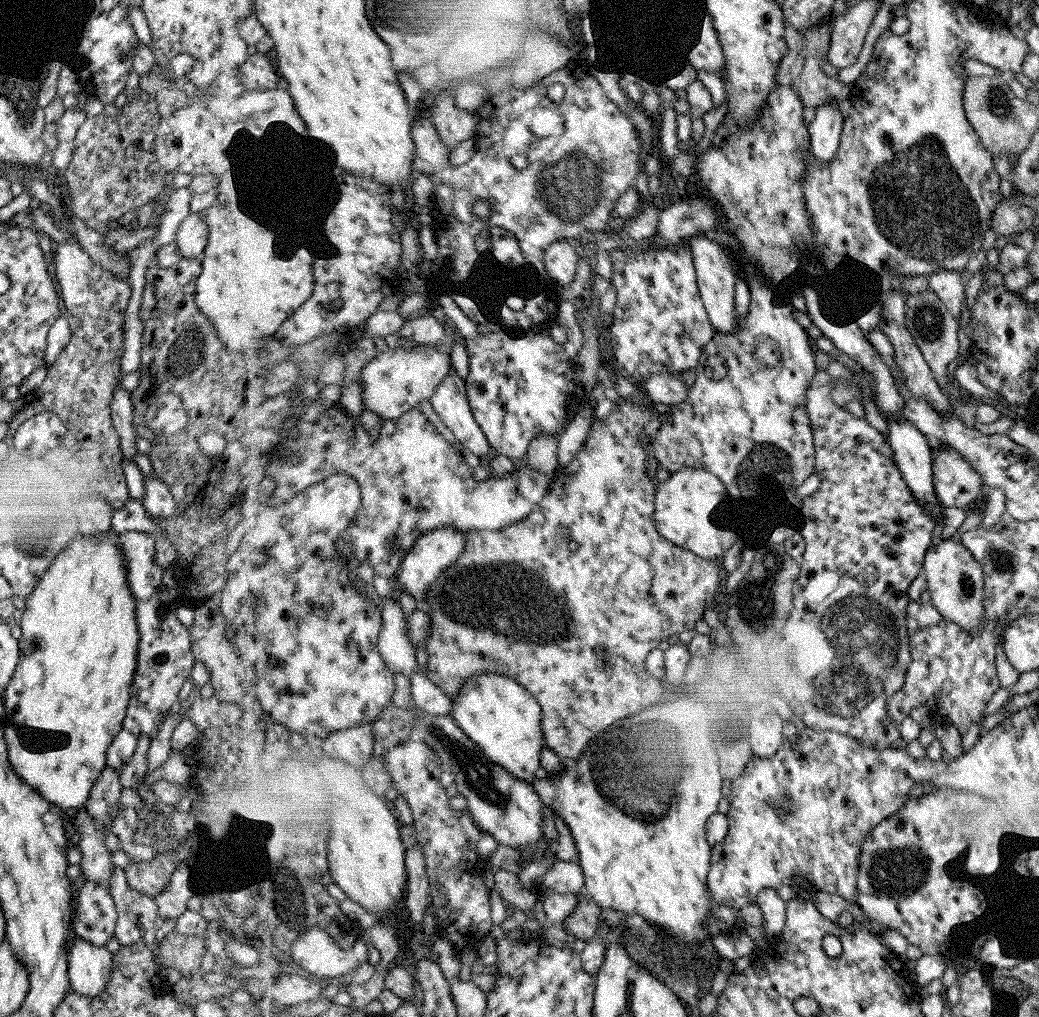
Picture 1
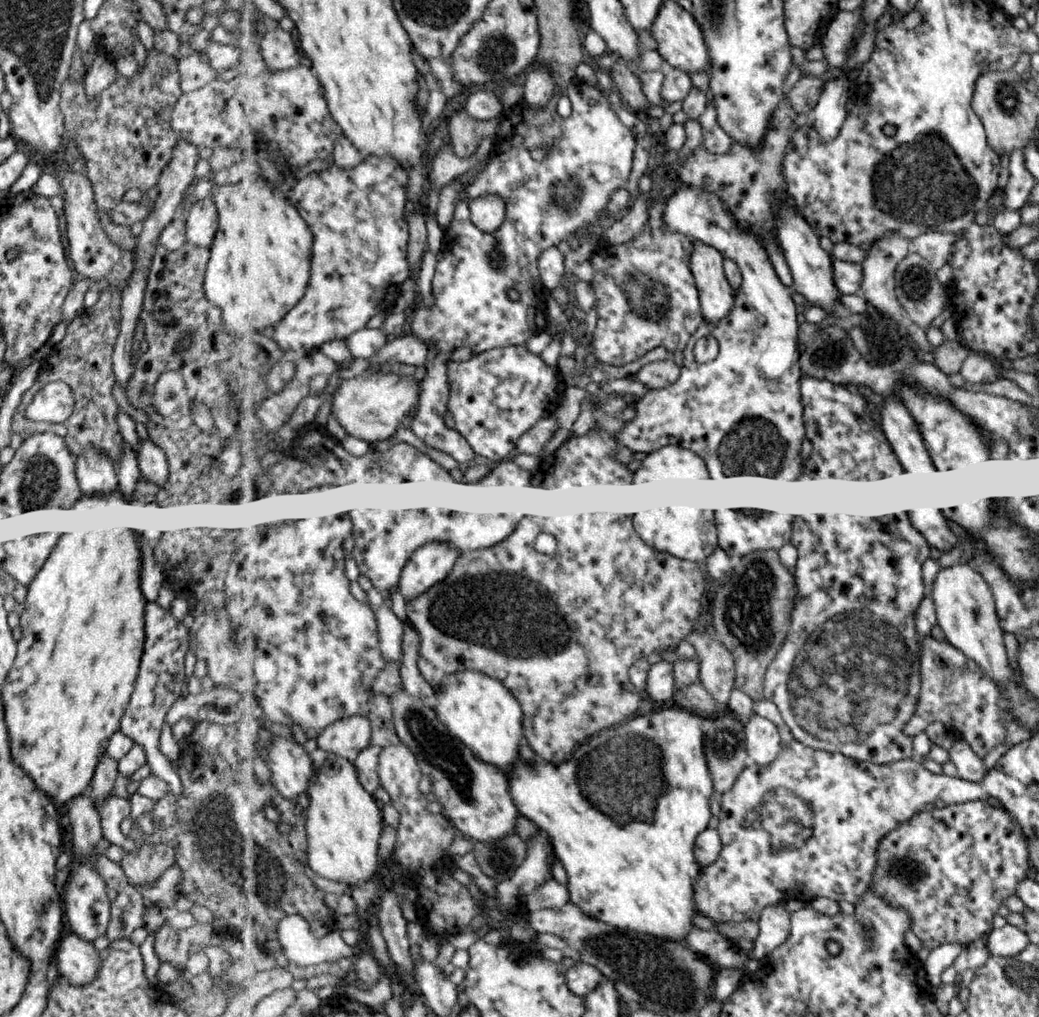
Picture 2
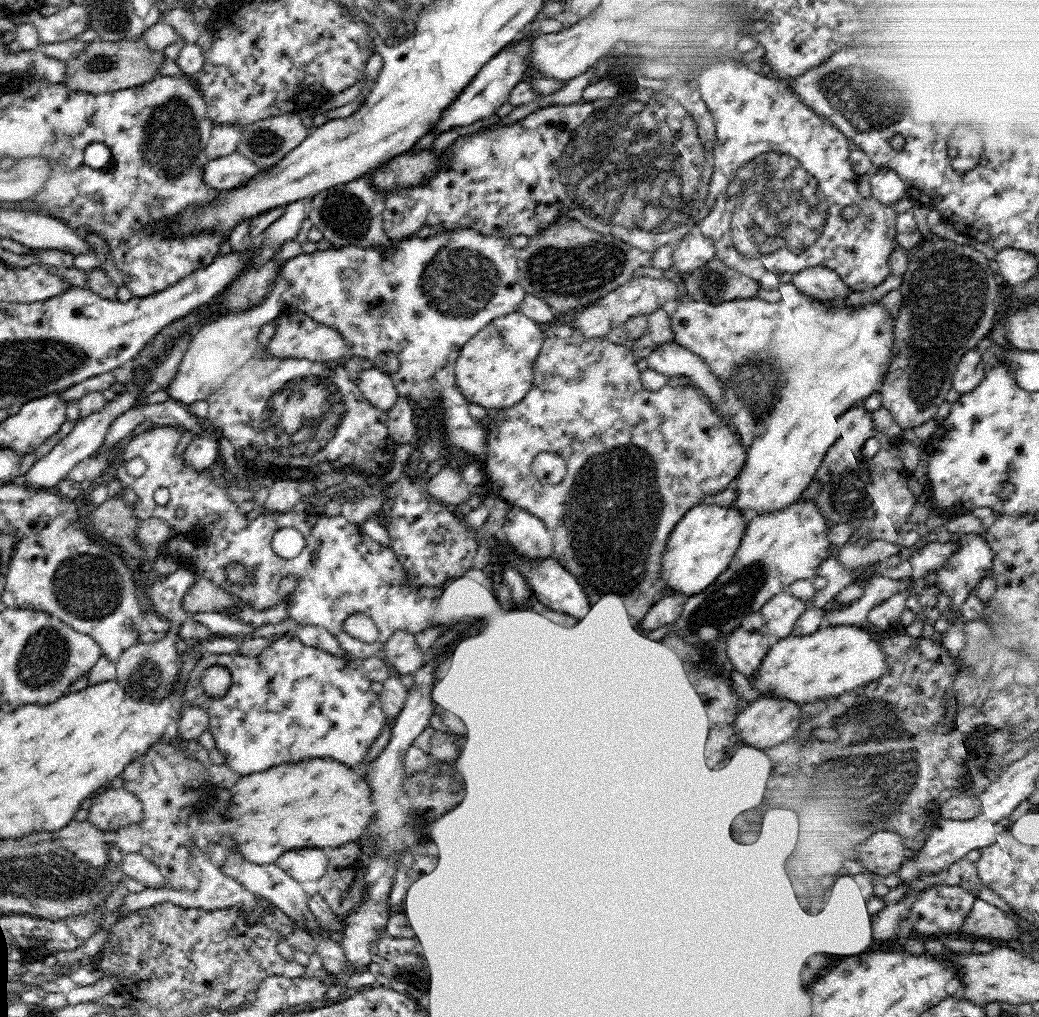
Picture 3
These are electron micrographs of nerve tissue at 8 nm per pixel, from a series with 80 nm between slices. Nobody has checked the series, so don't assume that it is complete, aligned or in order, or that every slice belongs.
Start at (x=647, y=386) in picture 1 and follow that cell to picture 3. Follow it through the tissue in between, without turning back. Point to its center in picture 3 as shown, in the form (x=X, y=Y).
(x=379, y=387)

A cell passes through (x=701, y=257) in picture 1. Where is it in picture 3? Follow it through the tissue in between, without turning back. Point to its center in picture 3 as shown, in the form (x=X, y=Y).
(x=296, y=333)

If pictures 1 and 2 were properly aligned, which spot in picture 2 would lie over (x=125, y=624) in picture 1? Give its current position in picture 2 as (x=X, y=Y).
(x=129, y=622)

